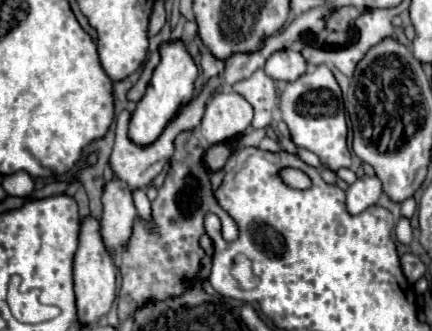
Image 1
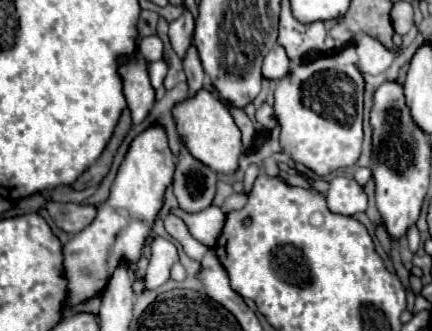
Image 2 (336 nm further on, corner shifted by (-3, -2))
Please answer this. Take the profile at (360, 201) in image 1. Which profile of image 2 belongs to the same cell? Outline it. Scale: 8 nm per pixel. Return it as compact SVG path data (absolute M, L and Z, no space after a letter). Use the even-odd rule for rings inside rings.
M337 176L329 182L325 198L329 210L343 216L353 216L357 212L365 212L367 208L367 196L363 188L345 176Z

